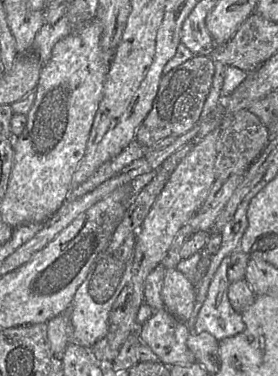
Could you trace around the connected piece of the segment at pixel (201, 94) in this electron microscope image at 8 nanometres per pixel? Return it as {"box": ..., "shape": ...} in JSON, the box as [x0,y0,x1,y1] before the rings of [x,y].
{"box":[135,55,215,148],"shape":[[[194,55],[191,59],[162,76],[153,106],[136,131],[135,140],[146,148],[167,136],[180,136],[200,123],[201,113],[210,92],[215,65],[209,55]]]}

